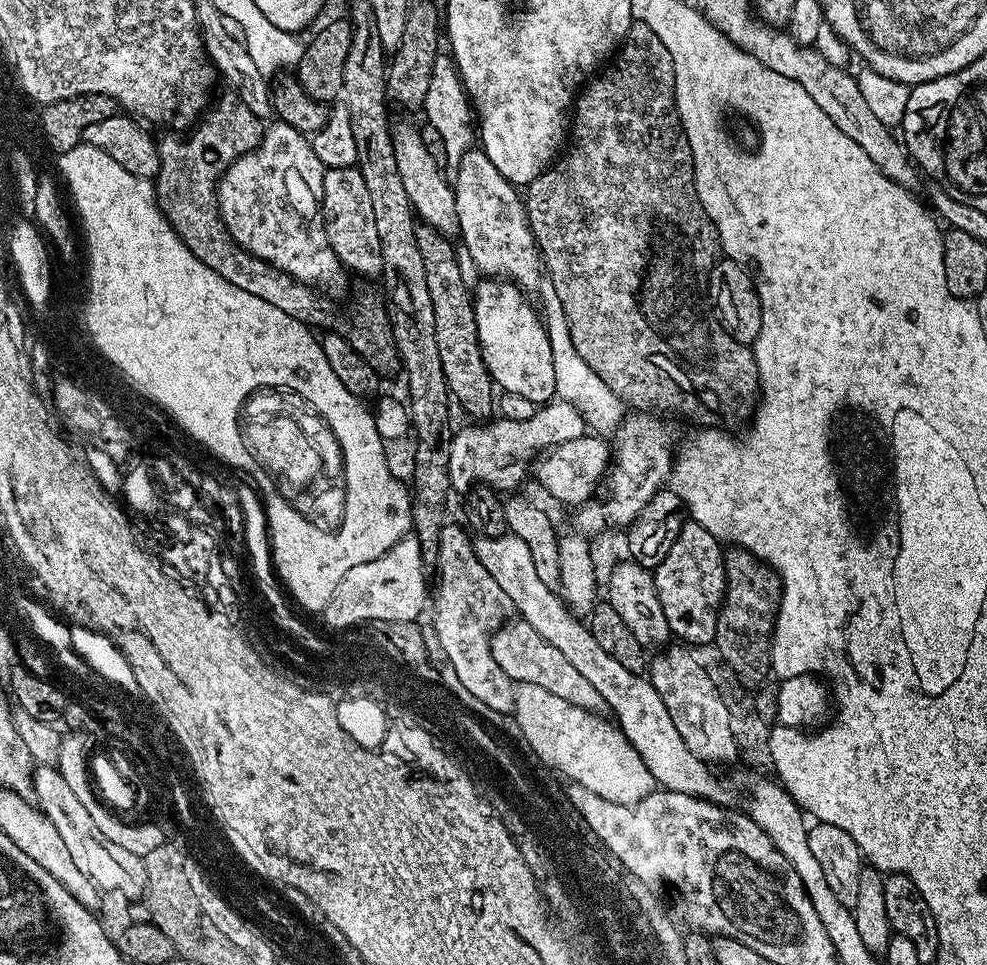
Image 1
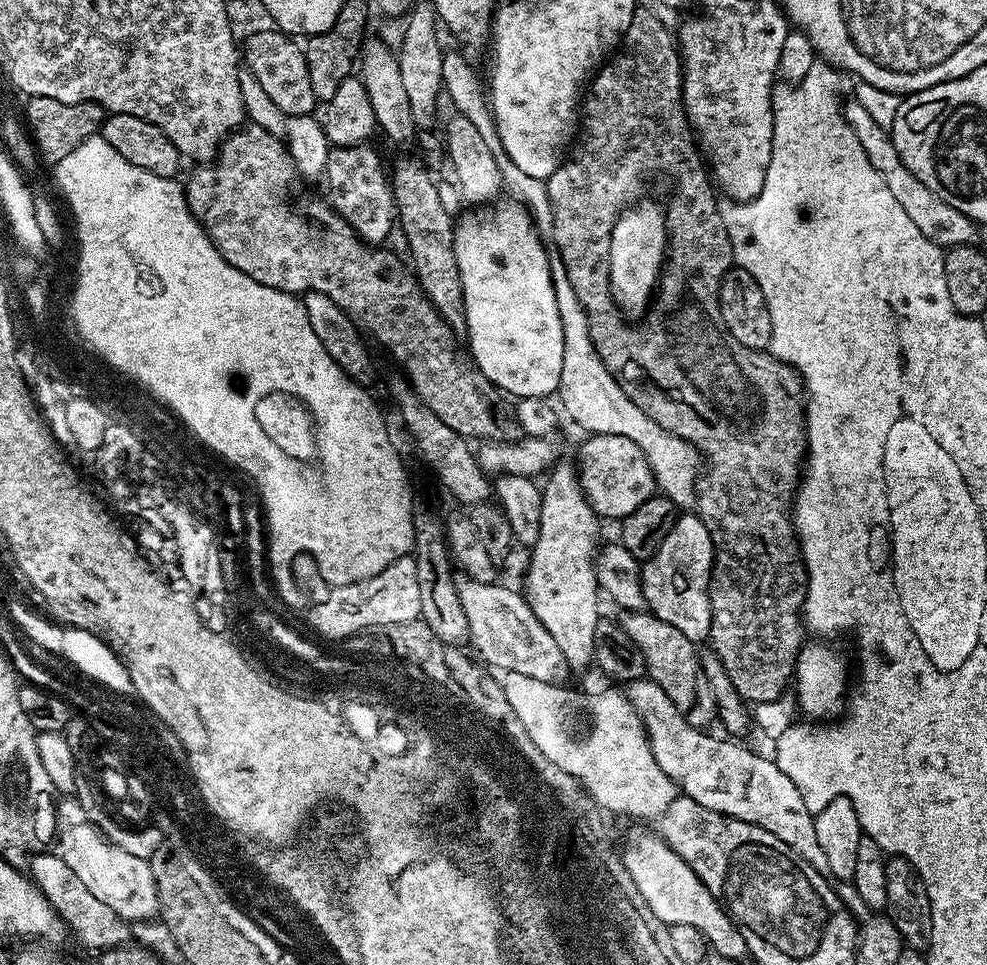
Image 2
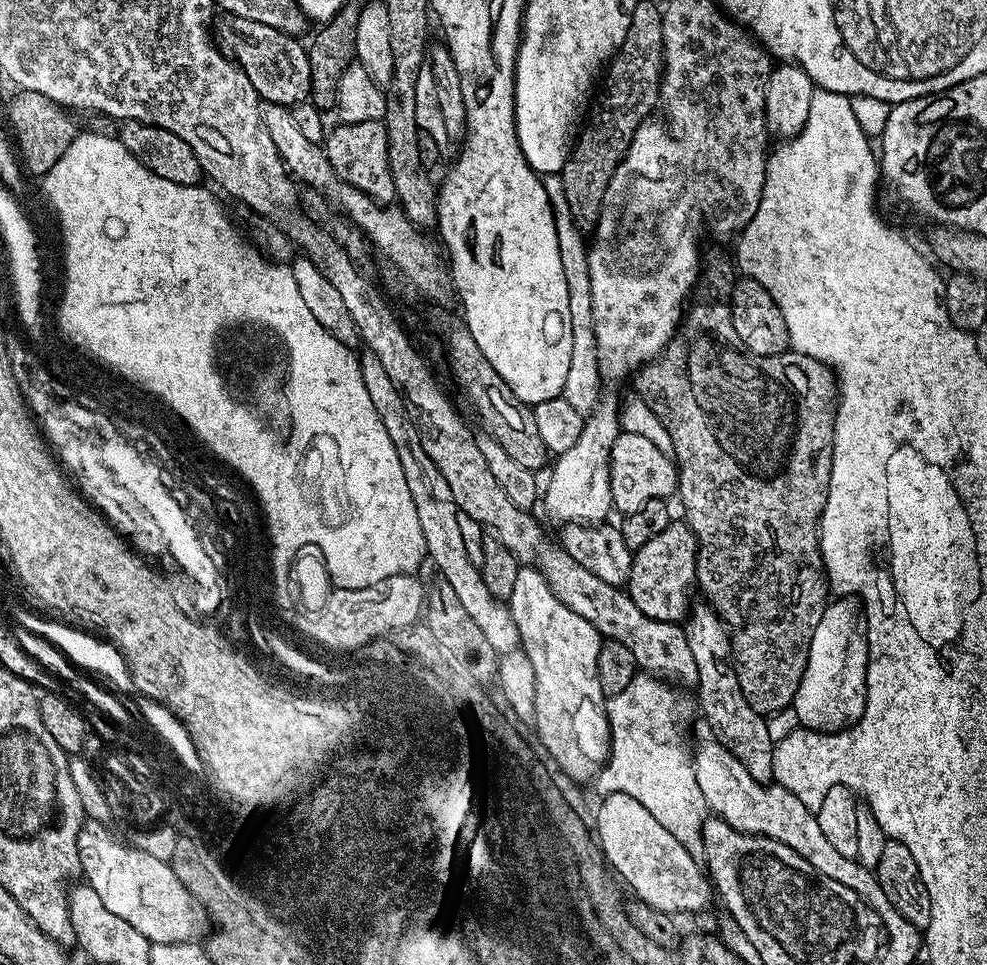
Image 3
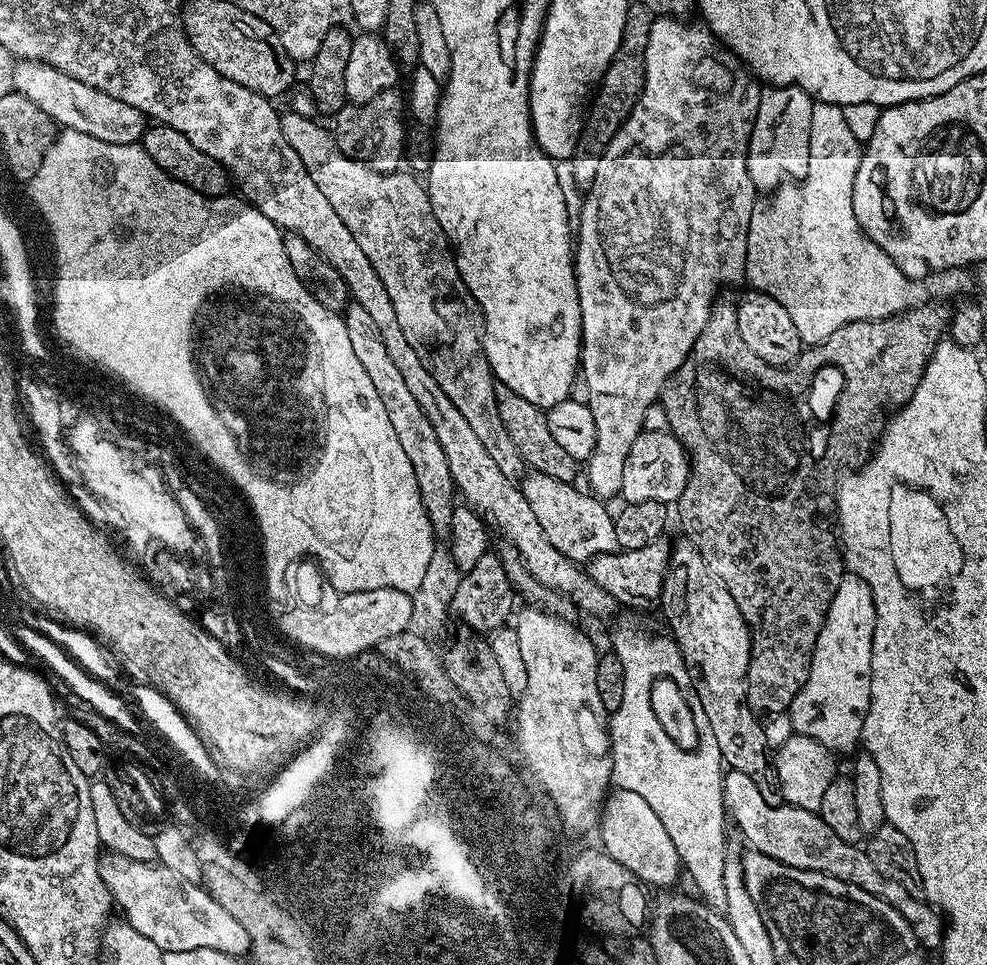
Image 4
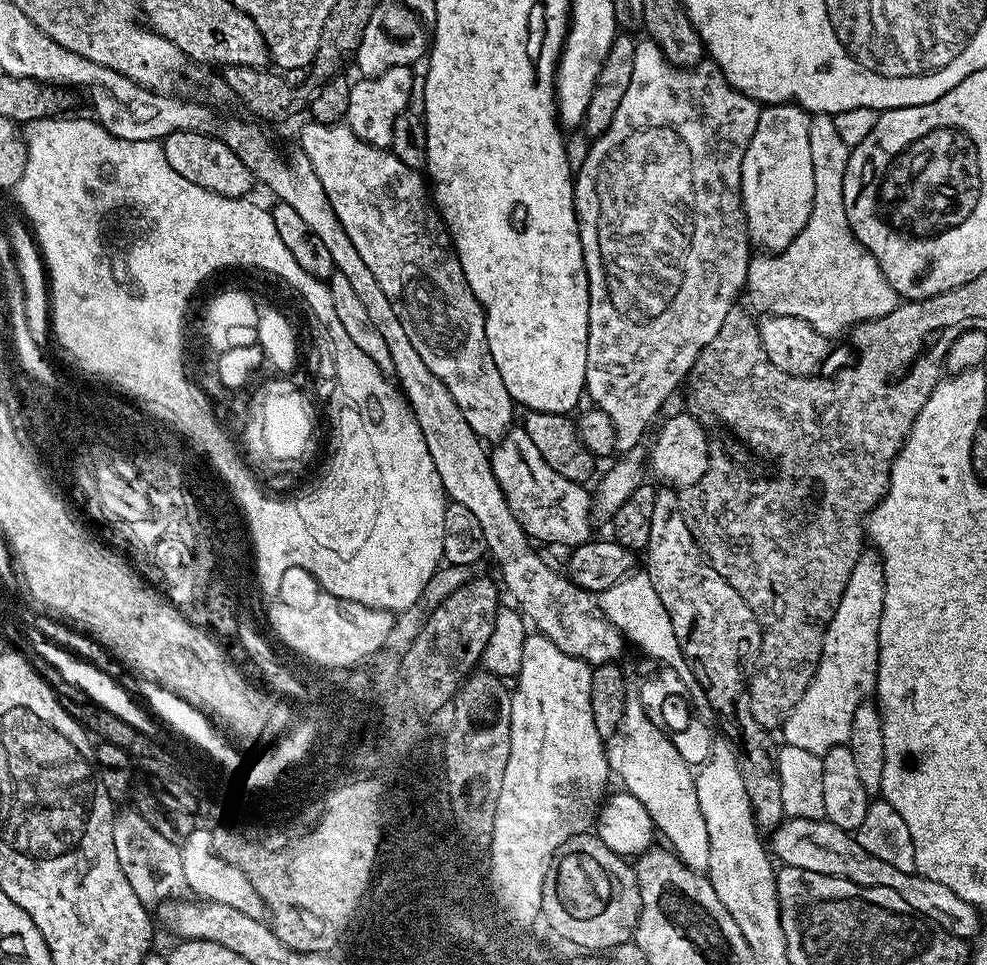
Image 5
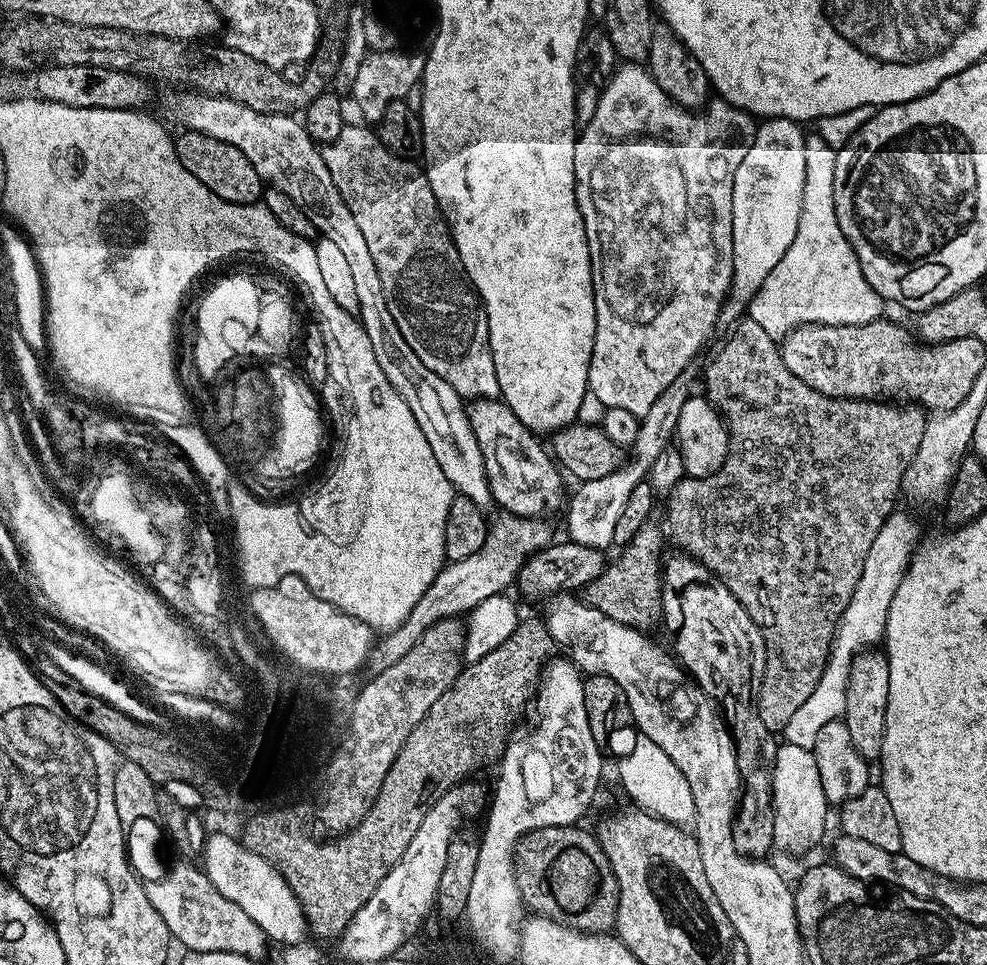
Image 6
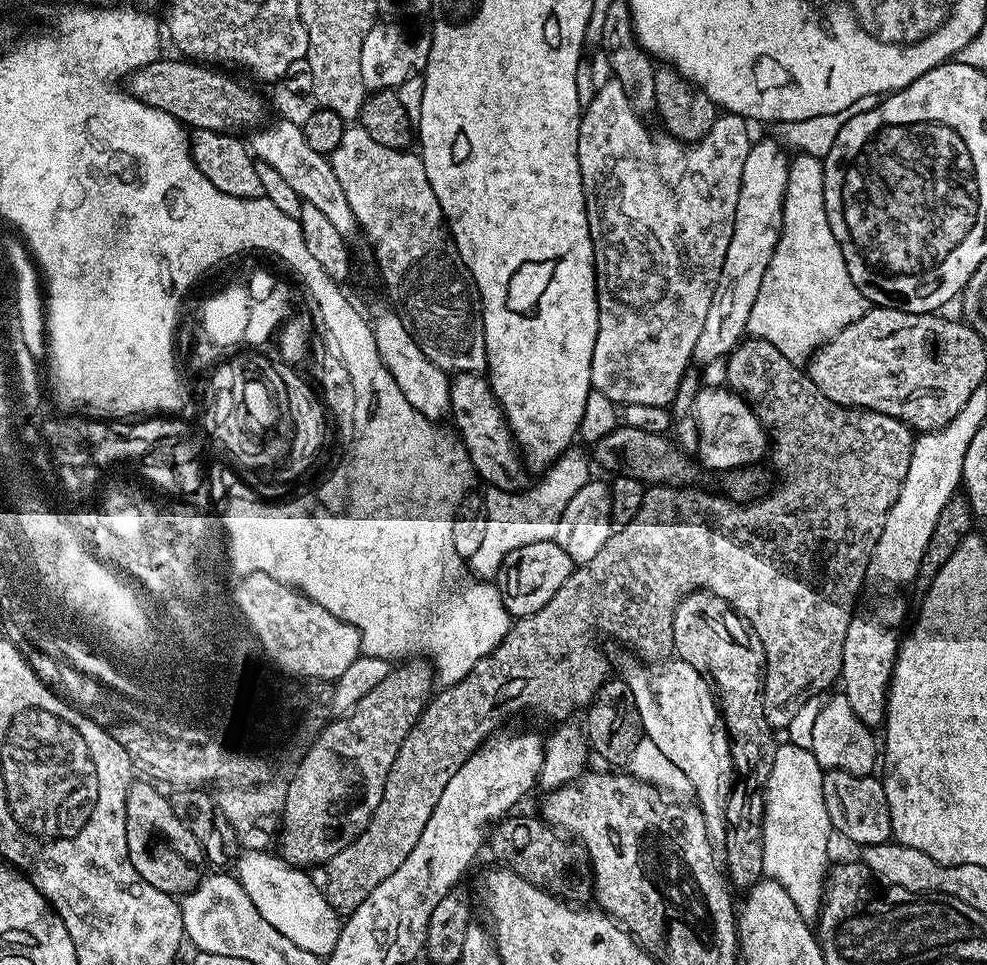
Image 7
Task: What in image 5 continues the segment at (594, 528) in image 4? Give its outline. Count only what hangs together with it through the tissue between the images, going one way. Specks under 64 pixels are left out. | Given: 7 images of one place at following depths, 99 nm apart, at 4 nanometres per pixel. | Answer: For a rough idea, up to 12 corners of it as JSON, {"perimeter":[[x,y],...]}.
{"perimeter":[[523,427],[491,449],[528,537],[593,539],[593,497],[562,478]]}

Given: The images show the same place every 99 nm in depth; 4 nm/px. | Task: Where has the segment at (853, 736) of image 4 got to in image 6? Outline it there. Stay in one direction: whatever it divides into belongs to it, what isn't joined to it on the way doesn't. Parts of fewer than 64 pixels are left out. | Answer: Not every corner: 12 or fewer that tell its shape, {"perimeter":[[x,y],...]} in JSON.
{"perimeter":[[893,512],[834,630],[826,670],[782,736],[811,750],[843,717],[852,659],[883,641],[921,540]]}

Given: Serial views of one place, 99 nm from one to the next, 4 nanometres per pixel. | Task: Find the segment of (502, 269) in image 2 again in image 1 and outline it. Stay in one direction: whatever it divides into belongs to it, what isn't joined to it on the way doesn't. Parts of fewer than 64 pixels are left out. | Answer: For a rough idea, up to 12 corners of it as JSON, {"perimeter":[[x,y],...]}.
{"perimeter":[[503,278],[474,288],[493,385],[537,406],[556,396],[541,313]]}

